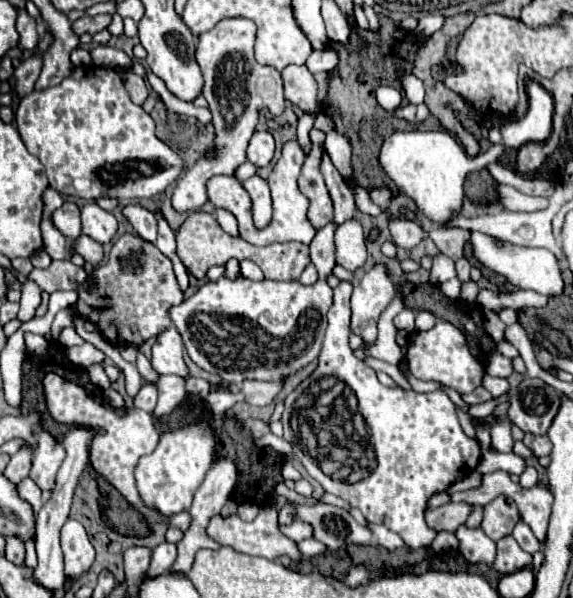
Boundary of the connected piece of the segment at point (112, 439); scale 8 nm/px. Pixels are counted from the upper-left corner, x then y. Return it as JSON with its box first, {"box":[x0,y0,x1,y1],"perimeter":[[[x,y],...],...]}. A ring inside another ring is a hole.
{"box":[43,372,191,532],"perimeter":[[[47,372],[43,378],[43,394],[45,394],[45,402],[47,402],[47,412],[53,416],[53,420],[67,424],[67,426],[83,426],[83,428],[99,428],[97,436],[93,436],[89,448],[89,461],[93,464],[93,468],[111,483],[125,498],[131,506],[135,506],[143,518],[151,524],[151,522],[165,522],[167,526],[179,528],[185,532],[185,528],[189,528],[191,524],[191,516],[189,512],[179,512],[177,516],[161,516],[161,512],[153,512],[153,508],[145,508],[145,502],[141,500],[137,486],[135,486],[135,476],[133,476],[133,468],[137,464],[137,460],[143,454],[149,454],[155,450],[157,442],[159,442],[159,432],[153,426],[153,418],[149,412],[143,410],[135,410],[129,412],[125,416],[119,416],[112,407],[100,403],[85,392],[83,386],[61,378],[55,372]]]}

